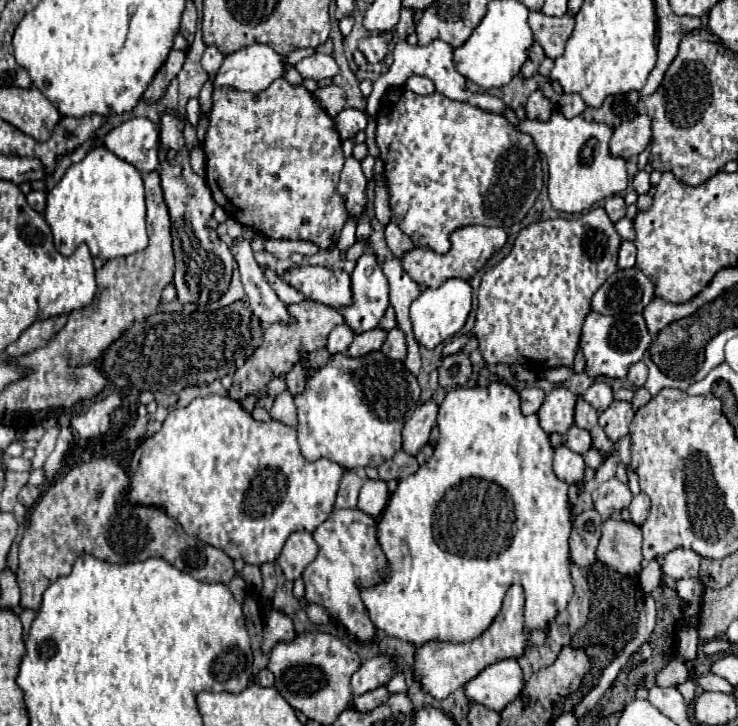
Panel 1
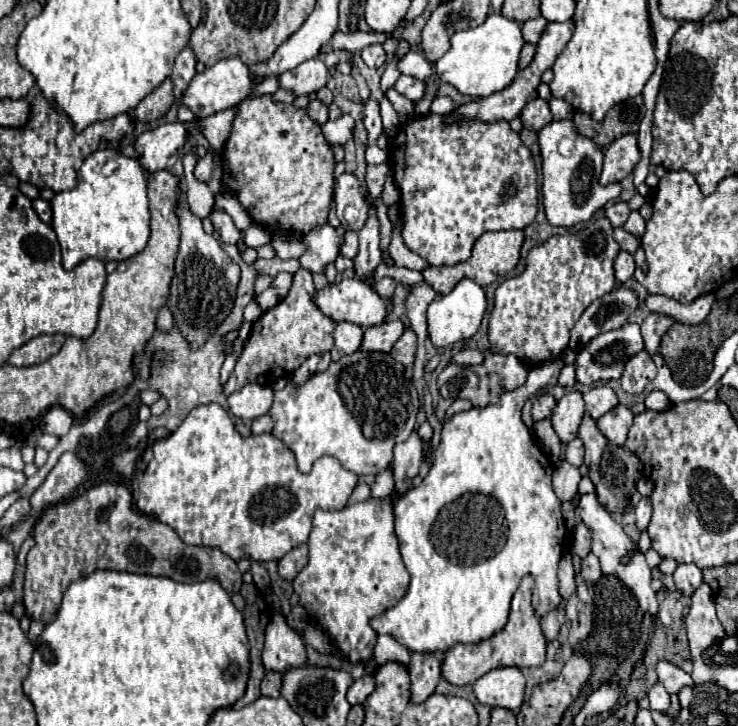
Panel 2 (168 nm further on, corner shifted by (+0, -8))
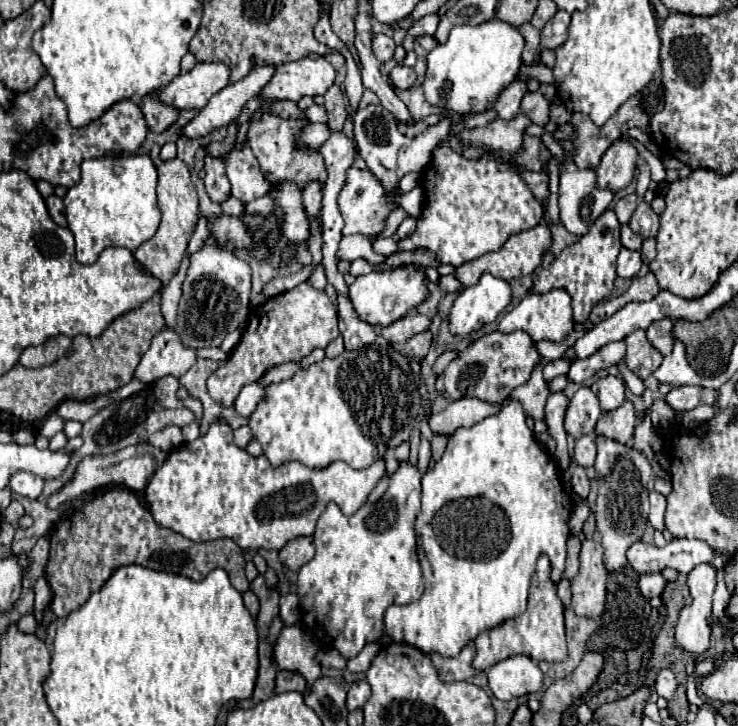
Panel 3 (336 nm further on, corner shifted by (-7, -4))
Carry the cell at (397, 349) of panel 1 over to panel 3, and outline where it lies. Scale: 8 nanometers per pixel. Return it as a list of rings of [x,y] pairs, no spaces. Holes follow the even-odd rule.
[[[429,330],[415,334],[415,336],[405,344],[405,356],[411,358],[411,360],[421,362],[421,360],[427,356],[427,352],[429,352],[431,340],[433,340],[433,336],[431,336]]]

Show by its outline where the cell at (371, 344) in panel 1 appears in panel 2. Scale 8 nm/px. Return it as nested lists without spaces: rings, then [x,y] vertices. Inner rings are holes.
[[[386,320],[380,326],[372,326],[364,330],[362,350],[378,350],[378,352],[390,352],[392,346],[398,342],[398,338],[404,332],[402,320]]]

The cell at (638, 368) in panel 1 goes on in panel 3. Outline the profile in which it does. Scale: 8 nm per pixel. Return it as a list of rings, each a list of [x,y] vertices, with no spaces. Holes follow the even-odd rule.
[[[643,330],[627,336],[625,344],[627,344],[627,356],[625,356],[627,368],[635,372],[641,380],[647,380],[661,366],[663,362],[661,352],[649,344]]]

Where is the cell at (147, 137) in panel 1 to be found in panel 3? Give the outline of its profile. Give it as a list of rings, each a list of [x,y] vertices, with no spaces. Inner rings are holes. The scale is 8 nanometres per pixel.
[[[273,64],[255,66],[243,80],[237,80],[237,82],[229,84],[227,88],[223,88],[221,92],[217,92],[209,100],[209,104],[203,110],[199,110],[197,116],[181,128],[179,136],[195,140],[195,138],[203,138],[203,136],[211,134],[213,130],[229,126],[241,114],[243,104],[247,100],[259,96],[259,92],[265,88],[265,84],[275,74],[275,68],[277,66],[273,66]]]

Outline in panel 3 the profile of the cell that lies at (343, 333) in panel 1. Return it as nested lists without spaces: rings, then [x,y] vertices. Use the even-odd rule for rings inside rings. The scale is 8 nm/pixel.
[[[337,292],[337,316],[339,316],[339,332],[345,340],[345,350],[359,350],[369,346],[377,338],[377,330],[371,324],[365,324],[357,318],[347,296]]]

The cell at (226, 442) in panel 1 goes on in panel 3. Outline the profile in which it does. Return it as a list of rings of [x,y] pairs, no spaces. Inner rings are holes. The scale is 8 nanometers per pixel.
[[[225,420],[211,422],[207,434],[201,434],[193,442],[177,446],[167,460],[157,468],[153,478],[145,488],[145,498],[153,512],[157,524],[171,528],[193,542],[209,542],[217,538],[233,538],[243,550],[265,548],[281,550],[289,540],[299,536],[311,536],[315,532],[315,522],[329,502],[339,504],[345,516],[357,512],[357,508],[367,502],[369,492],[375,488],[379,478],[385,474],[385,462],[375,460],[365,470],[355,470],[345,462],[333,462],[321,470],[307,468],[301,462],[285,462],[273,468],[265,456],[251,456],[247,450],[233,442],[233,430]]]

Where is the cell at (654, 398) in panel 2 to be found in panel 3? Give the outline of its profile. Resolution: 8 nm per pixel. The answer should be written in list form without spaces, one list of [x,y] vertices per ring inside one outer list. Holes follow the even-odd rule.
[[[679,386],[667,392],[667,396],[663,398],[675,412],[685,412],[685,410],[693,410],[699,404],[699,394],[701,394],[701,388]]]

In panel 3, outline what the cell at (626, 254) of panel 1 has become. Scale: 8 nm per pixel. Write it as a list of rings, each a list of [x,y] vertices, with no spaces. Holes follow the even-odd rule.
[[[621,248],[619,256],[617,256],[617,276],[621,278],[635,278],[639,268],[643,266],[641,254],[629,248]]]

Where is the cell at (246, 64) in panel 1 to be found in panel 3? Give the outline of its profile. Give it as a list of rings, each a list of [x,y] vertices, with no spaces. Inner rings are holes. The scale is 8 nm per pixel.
[[[223,62],[197,64],[187,74],[179,74],[173,82],[159,88],[155,96],[179,110],[201,110],[209,98],[231,82],[231,70]]]

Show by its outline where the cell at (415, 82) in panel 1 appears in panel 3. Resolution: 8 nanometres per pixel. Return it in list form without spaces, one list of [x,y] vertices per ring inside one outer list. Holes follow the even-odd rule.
[[[395,66],[395,68],[391,70],[389,78],[391,78],[391,82],[393,82],[395,88],[407,90],[407,88],[413,86],[413,82],[415,82],[417,76],[415,76],[415,70],[413,70],[413,68],[407,68],[407,66]]]

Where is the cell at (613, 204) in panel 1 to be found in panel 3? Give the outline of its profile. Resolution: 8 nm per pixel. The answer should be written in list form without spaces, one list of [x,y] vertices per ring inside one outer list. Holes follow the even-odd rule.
[[[629,194],[629,196],[621,198],[621,200],[615,204],[615,214],[617,214],[619,222],[621,222],[621,224],[627,224],[629,218],[631,218],[631,214],[635,212],[635,208],[637,208],[637,196],[635,196],[635,194]]]

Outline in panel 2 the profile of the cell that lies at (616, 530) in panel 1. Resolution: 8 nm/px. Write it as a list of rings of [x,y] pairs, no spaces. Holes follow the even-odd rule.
[[[592,552],[586,558],[580,560],[580,576],[584,578],[584,584],[588,588],[592,588],[600,580],[600,576],[602,576],[602,572],[600,572],[600,560]]]

